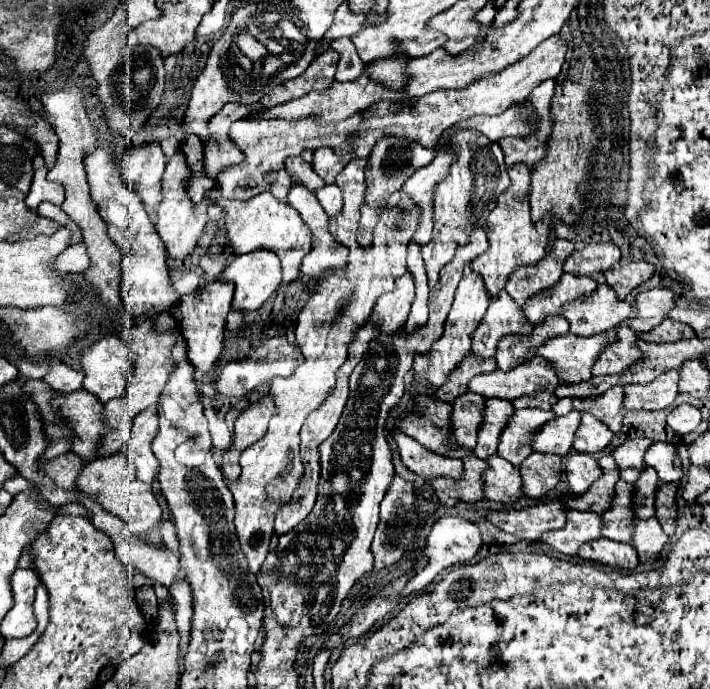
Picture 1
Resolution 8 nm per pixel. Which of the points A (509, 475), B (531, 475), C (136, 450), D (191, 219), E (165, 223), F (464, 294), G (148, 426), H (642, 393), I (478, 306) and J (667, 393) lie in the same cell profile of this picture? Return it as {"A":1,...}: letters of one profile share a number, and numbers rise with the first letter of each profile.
{"A":1,"B":2,"C":3,"D":4,"E":4,"F":5,"G":3,"H":6,"I":5,"J":6}

